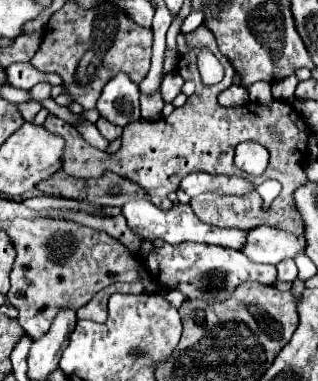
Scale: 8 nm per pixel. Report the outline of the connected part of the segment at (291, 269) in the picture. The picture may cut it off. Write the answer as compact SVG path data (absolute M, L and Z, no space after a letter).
M292 259L280 261L277 268L277 281L293 282L298 276L298 268Z

